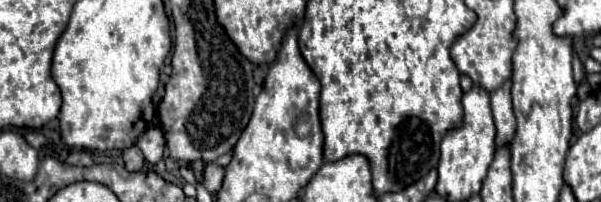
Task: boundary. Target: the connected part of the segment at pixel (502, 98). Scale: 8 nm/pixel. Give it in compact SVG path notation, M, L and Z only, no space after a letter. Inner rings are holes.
M506 80L500 88L490 92L490 106L492 106L494 122L496 122L496 144L498 146L510 144L512 136L514 136L514 128L516 128L510 86L512 86L512 82Z

